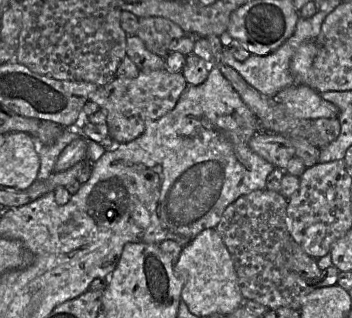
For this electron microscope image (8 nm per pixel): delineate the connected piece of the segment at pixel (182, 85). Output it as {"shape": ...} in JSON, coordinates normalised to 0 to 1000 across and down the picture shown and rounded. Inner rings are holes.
{"shape":[[[477,220],[398,223],[381,245],[330,242],[298,270],[278,274],[250,314],[270,321],[301,355],[310,431],[330,450],[358,450],[401,425],[418,393],[494,340],[531,274],[517,226]]]}

